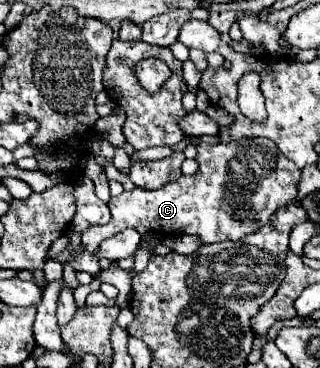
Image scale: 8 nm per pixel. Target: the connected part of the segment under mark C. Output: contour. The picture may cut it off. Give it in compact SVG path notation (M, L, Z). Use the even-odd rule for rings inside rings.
M248 138L230 144L198 144L200 170L194 176L182 176L172 184L164 184L158 190L122 192L110 198L108 208L112 218L104 226L90 226L82 232L84 250L72 256L70 266L74 270L98 272L96 250L102 240L122 232L124 228L136 228L140 234L148 230L170 236L174 234L196 234L202 242L224 242L240 240L264 226L268 218L280 208L294 200L296 184L300 180L300 168L280 154L278 146L268 138Z

